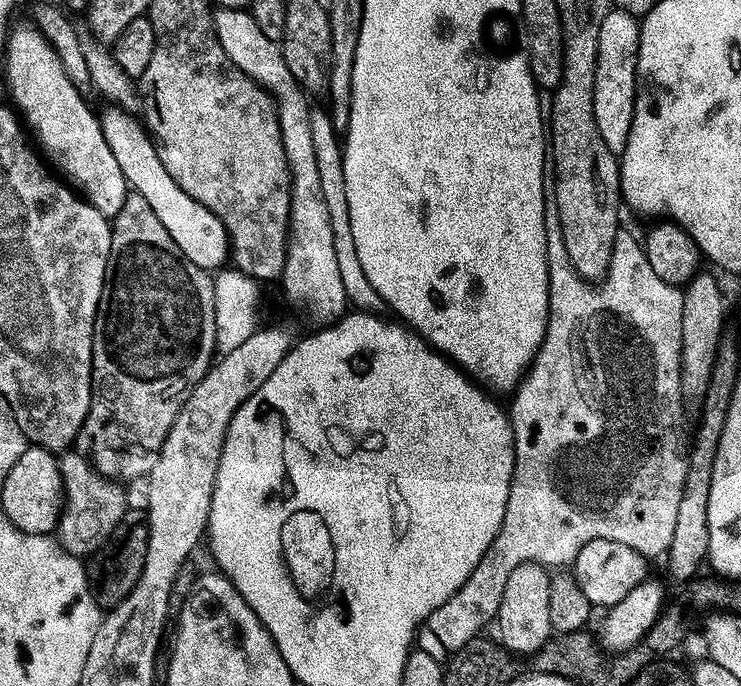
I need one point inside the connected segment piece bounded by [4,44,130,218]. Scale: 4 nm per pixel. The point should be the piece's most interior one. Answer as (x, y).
(63, 122)

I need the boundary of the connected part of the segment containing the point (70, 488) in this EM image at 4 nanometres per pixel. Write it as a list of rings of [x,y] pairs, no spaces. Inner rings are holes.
[[[87,459],[76,464],[76,477],[66,488],[66,503],[60,515],[58,541],[70,555],[87,558],[96,552],[116,532],[116,527],[124,520],[128,512],[128,496],[117,481],[96,471]]]

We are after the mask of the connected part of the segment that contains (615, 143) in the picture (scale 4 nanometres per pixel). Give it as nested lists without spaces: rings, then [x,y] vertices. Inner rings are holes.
[[[613,7],[602,18],[602,27],[598,30],[598,62],[594,74],[594,122],[598,122],[598,134],[610,150],[622,154],[630,138],[630,126],[634,118],[636,105],[636,67],[638,66],[638,46],[640,45],[640,20],[622,9]]]

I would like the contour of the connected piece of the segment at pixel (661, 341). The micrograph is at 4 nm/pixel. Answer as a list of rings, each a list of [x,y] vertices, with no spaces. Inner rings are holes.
[[[548,190],[544,194],[544,221],[546,222],[546,254],[548,255],[548,314],[544,321],[544,335],[546,337],[546,347],[541,346],[536,352],[536,357],[533,358],[531,364],[528,365],[526,371],[523,373],[522,379],[515,389],[514,395],[511,397],[512,408],[510,407],[510,419],[512,421],[512,440],[516,443],[516,461],[514,462],[514,470],[512,471],[512,485],[510,486],[510,494],[508,495],[508,501],[506,502],[506,514],[502,518],[502,526],[498,530],[498,534],[494,538],[494,542],[486,550],[486,554],[482,558],[482,562],[478,562],[478,566],[474,566],[474,570],[470,574],[470,578],[466,578],[466,582],[463,586],[456,591],[451,598],[446,602],[442,602],[442,606],[438,606],[438,610],[434,610],[426,621],[426,628],[432,631],[432,636],[441,644],[444,648],[449,648],[449,653],[456,653],[462,646],[466,646],[466,642],[477,639],[481,635],[480,632],[489,623],[490,625],[496,619],[496,611],[500,608],[502,602],[502,590],[506,590],[506,578],[510,578],[510,573],[513,570],[518,570],[518,566],[523,564],[542,564],[545,566],[553,566],[552,564],[564,564],[560,566],[568,566],[573,563],[578,550],[582,550],[582,546],[586,546],[586,542],[591,540],[597,540],[598,538],[606,538],[610,542],[622,542],[626,546],[630,546],[635,552],[641,552],[646,558],[653,558],[652,556],[663,557],[667,553],[668,548],[671,546],[672,539],[674,538],[674,526],[677,525],[678,515],[678,504],[682,500],[683,484],[686,482],[686,474],[688,468],[688,455],[690,447],[690,430],[688,434],[688,416],[684,413],[684,406],[686,406],[686,399],[683,394],[682,386],[680,385],[680,355],[682,354],[682,302],[684,301],[683,291],[679,287],[674,285],[667,285],[666,282],[662,282],[662,279],[658,278],[654,274],[653,267],[647,261],[647,254],[644,252],[644,246],[641,237],[636,237],[632,232],[624,232],[625,230],[617,231],[616,237],[614,238],[614,250],[612,251],[612,257],[608,263],[608,274],[604,277],[602,283],[599,286],[593,286],[589,281],[583,280],[582,277],[574,270],[574,266],[570,262],[570,258],[566,254],[566,246],[564,245],[564,239],[562,238],[562,222],[558,218],[558,202],[556,201],[555,191]]]

